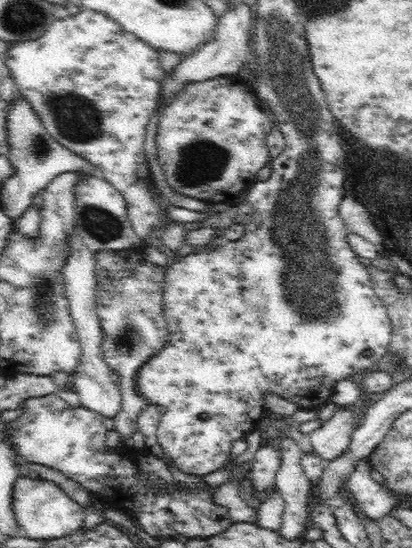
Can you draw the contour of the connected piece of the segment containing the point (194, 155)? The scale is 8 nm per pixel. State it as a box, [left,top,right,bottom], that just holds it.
[157,74,274,203]

